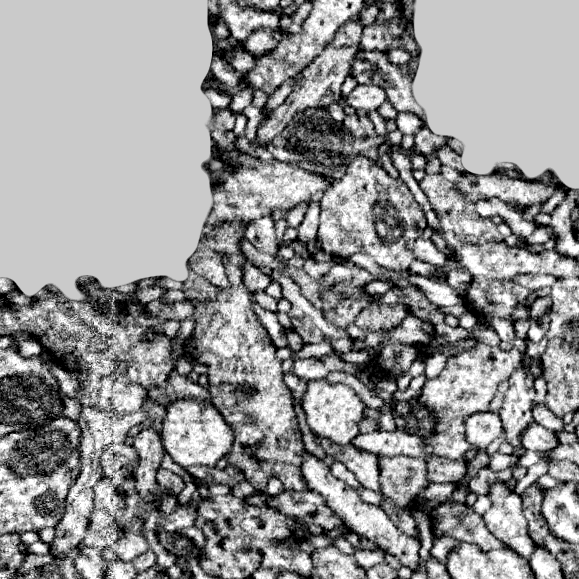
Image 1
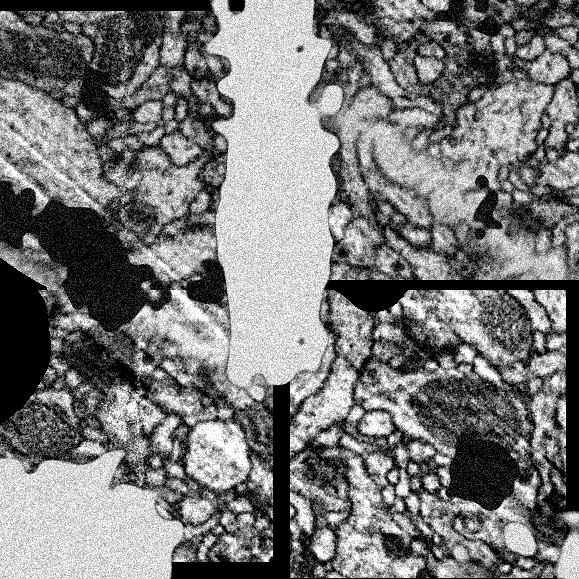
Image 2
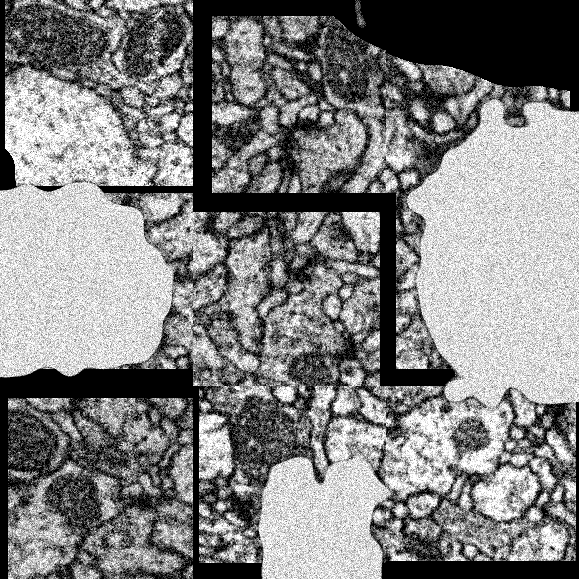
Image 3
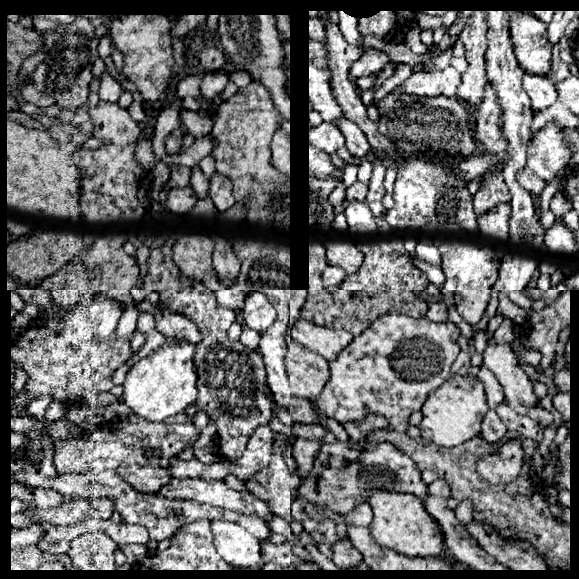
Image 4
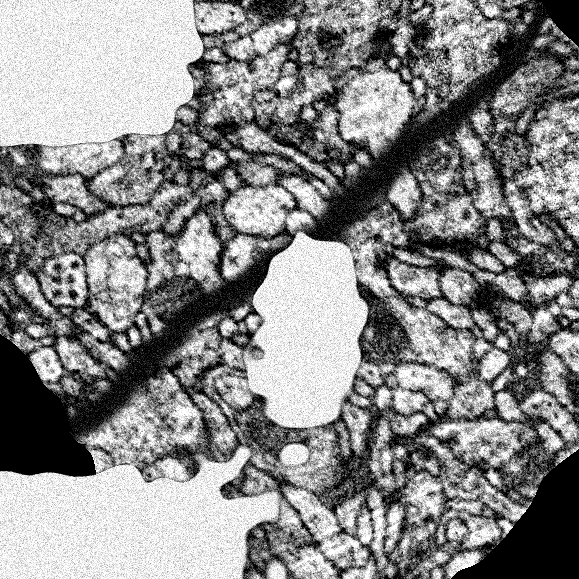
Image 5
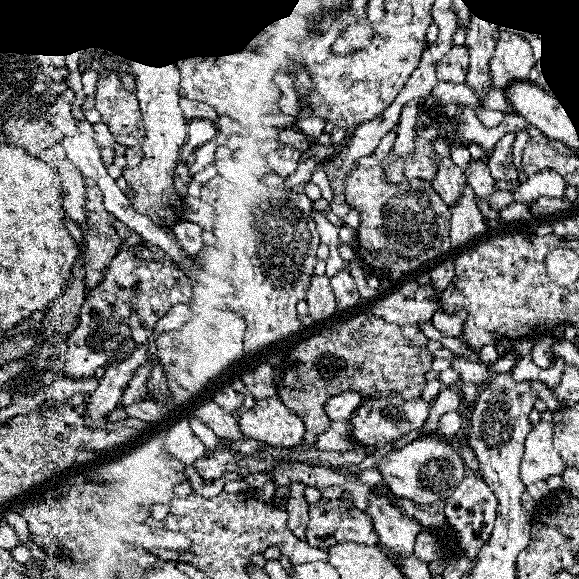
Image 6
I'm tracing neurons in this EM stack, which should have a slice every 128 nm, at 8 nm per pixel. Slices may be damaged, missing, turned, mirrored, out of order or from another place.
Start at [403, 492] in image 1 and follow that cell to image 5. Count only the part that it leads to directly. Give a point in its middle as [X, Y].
[264, 169]

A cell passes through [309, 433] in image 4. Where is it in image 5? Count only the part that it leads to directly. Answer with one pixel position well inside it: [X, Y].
[214, 159]

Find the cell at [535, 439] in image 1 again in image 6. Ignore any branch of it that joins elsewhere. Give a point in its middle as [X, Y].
[428, 470]

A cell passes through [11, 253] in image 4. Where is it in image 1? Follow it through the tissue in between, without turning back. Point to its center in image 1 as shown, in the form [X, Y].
[226, 185]

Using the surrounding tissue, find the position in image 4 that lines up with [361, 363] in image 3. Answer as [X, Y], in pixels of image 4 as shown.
[334, 271]

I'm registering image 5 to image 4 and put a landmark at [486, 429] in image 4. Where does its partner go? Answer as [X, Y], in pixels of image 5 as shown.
[72, 287]

